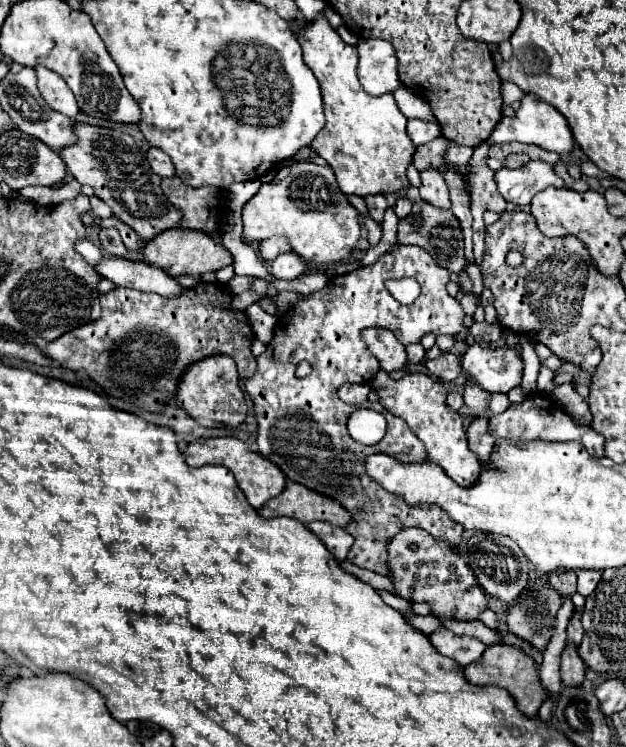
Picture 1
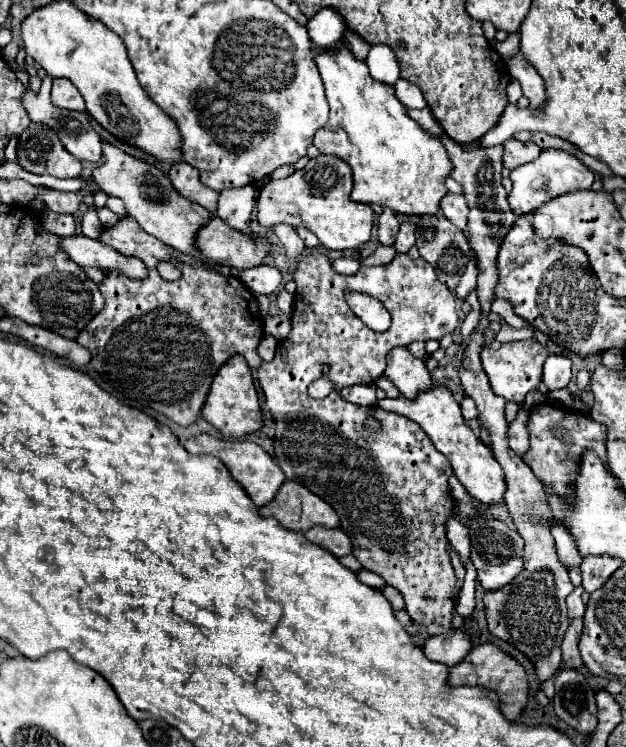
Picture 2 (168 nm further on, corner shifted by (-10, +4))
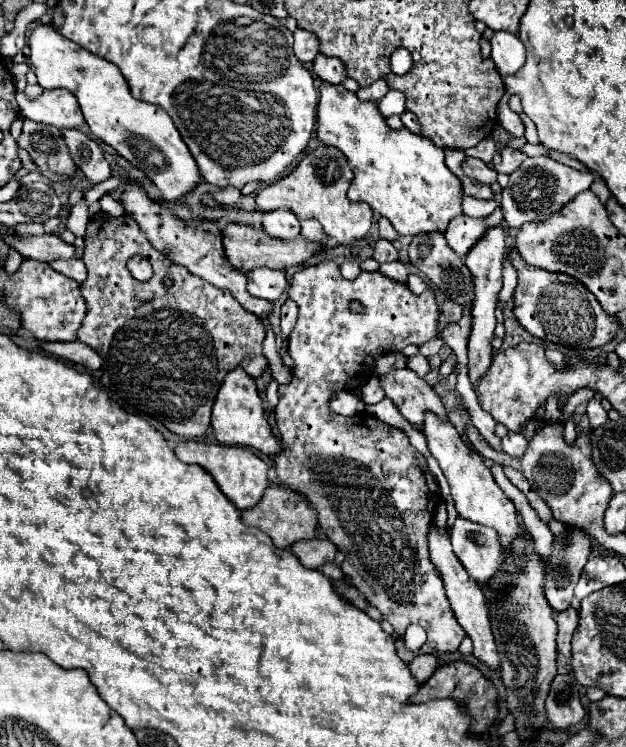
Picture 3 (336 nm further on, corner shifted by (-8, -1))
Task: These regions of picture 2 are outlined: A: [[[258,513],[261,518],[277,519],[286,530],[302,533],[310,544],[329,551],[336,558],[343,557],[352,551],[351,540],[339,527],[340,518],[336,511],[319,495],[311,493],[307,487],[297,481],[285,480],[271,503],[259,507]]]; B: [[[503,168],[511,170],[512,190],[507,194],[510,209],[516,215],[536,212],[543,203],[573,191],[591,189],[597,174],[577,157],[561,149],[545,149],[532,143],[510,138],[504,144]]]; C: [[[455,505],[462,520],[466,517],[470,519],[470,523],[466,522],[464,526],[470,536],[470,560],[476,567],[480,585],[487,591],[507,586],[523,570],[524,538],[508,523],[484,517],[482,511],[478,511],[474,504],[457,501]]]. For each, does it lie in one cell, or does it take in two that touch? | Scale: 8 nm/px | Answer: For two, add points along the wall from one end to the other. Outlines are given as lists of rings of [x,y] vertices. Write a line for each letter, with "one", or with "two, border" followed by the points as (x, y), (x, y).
A: two, border (338, 526), (328, 528), (315, 525), (302, 533)
B: two, border (542, 150), (535, 158), (511, 170)
C: one

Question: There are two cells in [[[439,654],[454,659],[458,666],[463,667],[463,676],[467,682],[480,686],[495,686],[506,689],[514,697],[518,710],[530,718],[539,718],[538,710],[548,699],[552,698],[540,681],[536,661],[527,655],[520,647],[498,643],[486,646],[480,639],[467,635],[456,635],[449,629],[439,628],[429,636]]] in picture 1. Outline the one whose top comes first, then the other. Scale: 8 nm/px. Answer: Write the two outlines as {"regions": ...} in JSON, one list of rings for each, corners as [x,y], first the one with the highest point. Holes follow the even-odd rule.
{"regions":[[[[439,628],[434,631],[430,634],[429,639],[439,654],[454,659],[454,662],[461,667],[470,666],[470,663],[477,663],[482,659],[487,648],[480,639],[467,635],[456,635],[446,628]]],[[[498,643],[487,646],[482,659],[470,666],[463,667],[463,676],[467,682],[480,686],[495,686],[506,689],[514,697],[518,710],[530,718],[539,718],[538,710],[548,699],[552,698],[549,691],[544,689],[540,681],[536,661],[527,655],[520,647]]]]}

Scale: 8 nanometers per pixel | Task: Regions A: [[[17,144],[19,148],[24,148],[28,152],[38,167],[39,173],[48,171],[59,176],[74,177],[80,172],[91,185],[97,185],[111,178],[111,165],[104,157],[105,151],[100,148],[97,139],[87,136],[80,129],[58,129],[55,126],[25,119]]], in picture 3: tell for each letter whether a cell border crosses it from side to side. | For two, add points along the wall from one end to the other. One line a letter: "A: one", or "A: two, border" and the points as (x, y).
A: two, border (62, 129), (63, 141), (78, 172)

